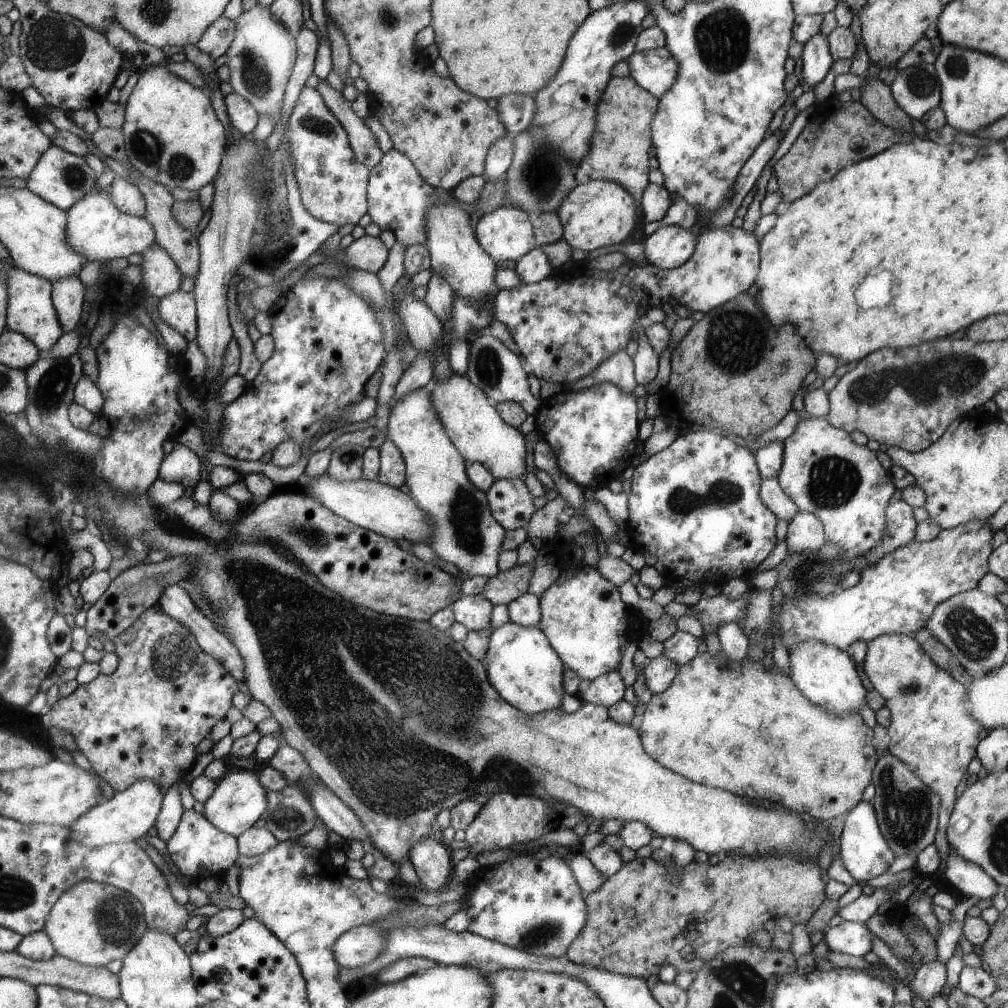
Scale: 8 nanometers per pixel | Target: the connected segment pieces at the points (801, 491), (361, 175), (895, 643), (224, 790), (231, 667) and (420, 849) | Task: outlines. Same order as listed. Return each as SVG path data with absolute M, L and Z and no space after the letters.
M800 417L796 430L784 441L783 465L778 479L782 490L798 505L800 512L814 514L822 522L827 542L840 548L838 558L842 563L864 556L886 536L886 507L897 492L892 476L878 462L876 451L856 444L849 432L834 428L826 419Z
M304 87L300 92L288 119L288 140L296 164L295 177L302 206L316 220L332 222L336 226L358 225L369 210L370 171L357 159L348 130L316 89Z
M902 633L883 634L867 644L861 672L869 687L880 693L892 713L892 722L887 728L891 738L888 748L908 768L913 769L928 788L942 797L938 829L933 842L942 859L935 874L940 877L938 886L941 887L945 884L942 872L945 869L944 860L950 850L946 830L954 808L956 786L960 785L972 758L976 758L978 734L980 730L984 730L984 726L980 726L978 720L974 720L970 714L966 686L954 680L950 672L940 668L918 644L915 636Z
M232 768L217 781L216 790L204 802L203 815L209 818L226 834L238 837L253 827L268 808L268 791L262 786L258 772L248 769Z
M177 583L166 586L164 588L164 592L162 592L162 596L160 596L160 600L157 602L158 606L160 606L166 614L176 618L176 620L180 620L180 622L182 622L182 626L186 624L186 628L196 636L198 646L200 646L206 654L216 656L216 660L220 660L222 662L222 666L224 666L224 668L226 668L226 670L230 672L238 682L245 680L244 660L242 660L242 656L240 656L240 654L238 654L238 650L228 642L228 638L226 638L224 634L220 634L220 632L218 632L214 623L210 622L200 609L196 607L194 601L190 599L190 596L185 589L181 588Z
M433 837L422 838L408 852L408 858L426 891L440 891L452 872L452 856Z

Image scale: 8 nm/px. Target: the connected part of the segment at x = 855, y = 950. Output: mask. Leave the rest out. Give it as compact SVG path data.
M843 921L826 929L823 940L830 951L864 956L872 950L874 936L865 923Z

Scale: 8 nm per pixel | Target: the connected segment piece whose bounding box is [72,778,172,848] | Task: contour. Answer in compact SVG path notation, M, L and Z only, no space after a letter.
M148 778L138 780L125 791L116 792L110 800L98 804L96 808L92 808L86 812L86 815L81 816L80 820L76 820L76 824L72 826L72 836L74 840L88 848L135 841L145 836L156 824L160 806L171 798L169 793L162 790L154 780L148 780Z

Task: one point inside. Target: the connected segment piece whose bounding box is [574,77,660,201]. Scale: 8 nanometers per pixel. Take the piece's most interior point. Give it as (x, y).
(620, 148)

